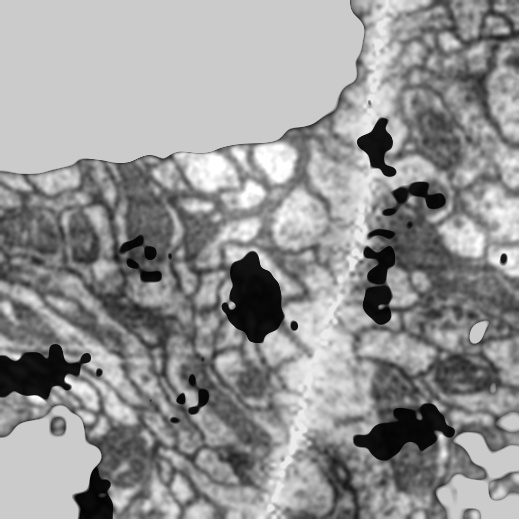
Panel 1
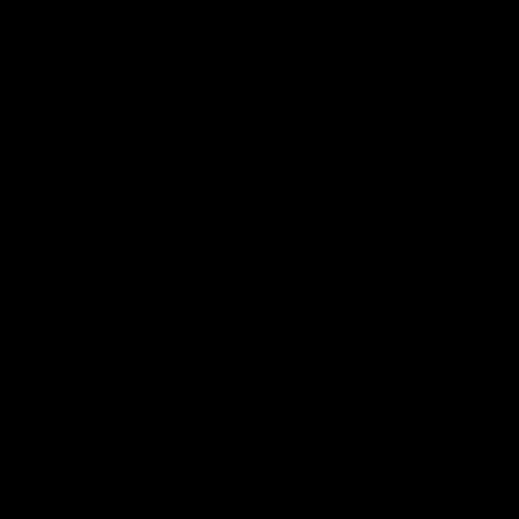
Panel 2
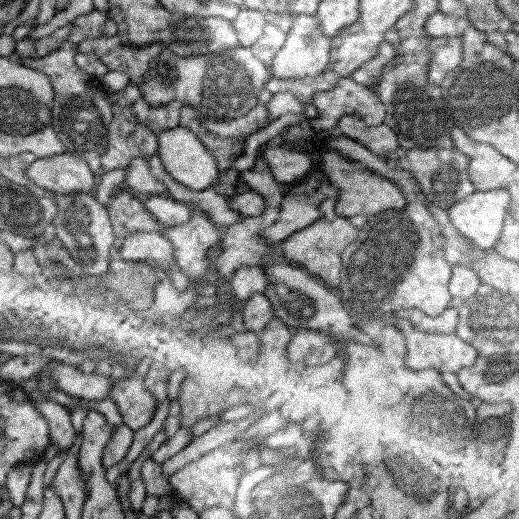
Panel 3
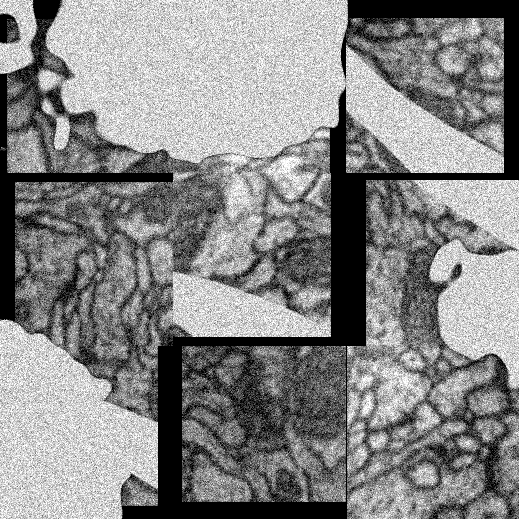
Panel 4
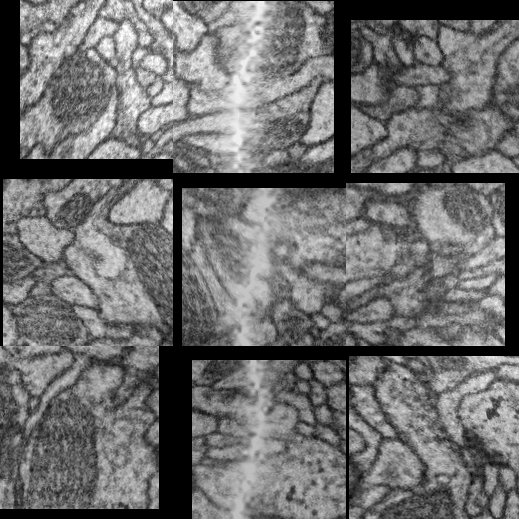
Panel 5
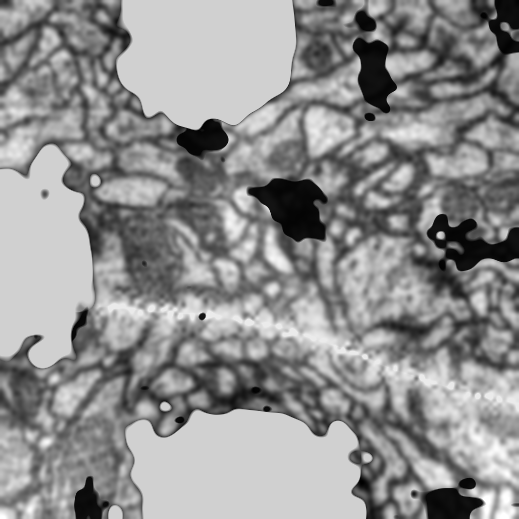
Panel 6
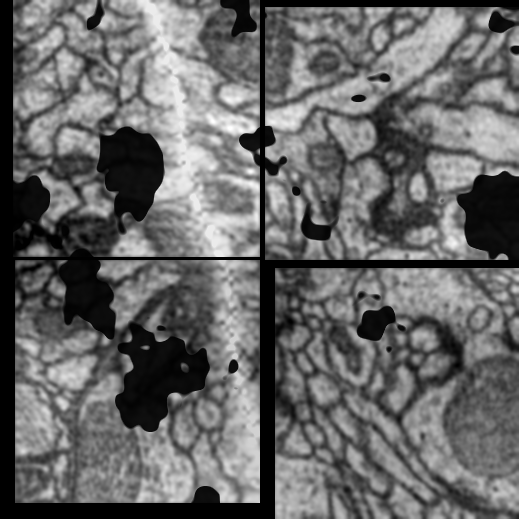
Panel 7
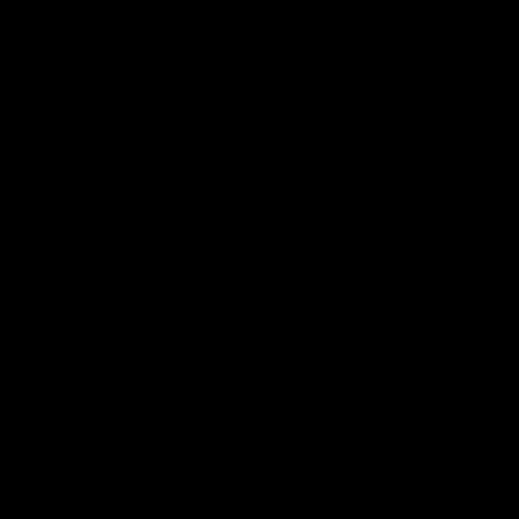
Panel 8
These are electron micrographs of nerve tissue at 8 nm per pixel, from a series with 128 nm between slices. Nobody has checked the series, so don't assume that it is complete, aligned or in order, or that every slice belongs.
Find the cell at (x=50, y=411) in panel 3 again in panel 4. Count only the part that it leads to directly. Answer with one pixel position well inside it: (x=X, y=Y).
(x=86, y=261)

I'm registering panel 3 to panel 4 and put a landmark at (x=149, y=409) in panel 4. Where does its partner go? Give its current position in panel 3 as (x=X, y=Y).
(x=336, y=276)

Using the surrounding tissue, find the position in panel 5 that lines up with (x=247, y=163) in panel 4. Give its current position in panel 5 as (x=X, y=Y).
(x=403, y=327)

